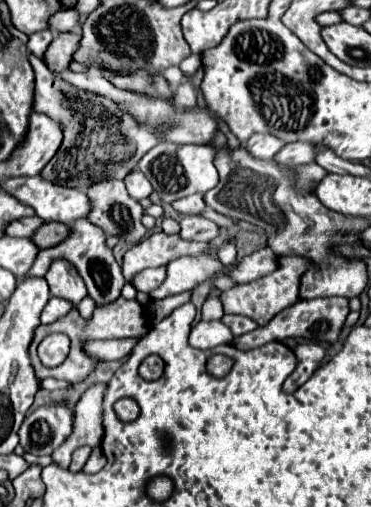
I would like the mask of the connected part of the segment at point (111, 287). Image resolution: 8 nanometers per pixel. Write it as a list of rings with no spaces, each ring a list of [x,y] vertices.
[[[78,219],[74,221],[72,225],[72,235],[70,239],[62,241],[60,245],[56,247],[50,247],[50,249],[42,249],[28,273],[28,277],[44,277],[50,263],[54,259],[66,259],[68,263],[72,263],[76,267],[76,271],[80,273],[80,277],[84,279],[86,287],[88,287],[88,295],[94,299],[96,307],[102,307],[102,305],[108,305],[112,301],[116,301],[120,297],[120,291],[124,287],[124,275],[122,275],[122,267],[116,263],[116,259],[112,257],[112,249],[106,247],[106,233],[92,225],[88,219]]]

